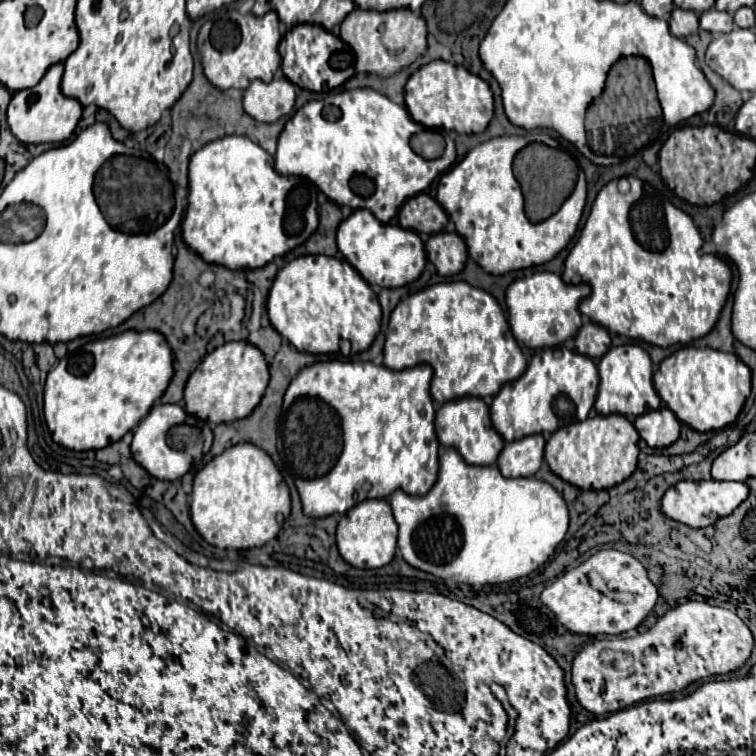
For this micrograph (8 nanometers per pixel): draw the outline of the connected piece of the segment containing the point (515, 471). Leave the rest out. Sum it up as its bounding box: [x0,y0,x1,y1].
[497,435,543,477]

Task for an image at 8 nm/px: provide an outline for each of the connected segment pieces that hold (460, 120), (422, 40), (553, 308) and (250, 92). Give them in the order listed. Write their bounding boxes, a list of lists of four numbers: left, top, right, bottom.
[[405,61,493,133],[341,7,427,77],[507,271,589,349],[243,77,295,123]]

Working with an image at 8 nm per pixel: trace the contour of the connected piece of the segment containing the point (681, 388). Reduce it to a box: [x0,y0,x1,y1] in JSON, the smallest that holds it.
[653,347,751,431]

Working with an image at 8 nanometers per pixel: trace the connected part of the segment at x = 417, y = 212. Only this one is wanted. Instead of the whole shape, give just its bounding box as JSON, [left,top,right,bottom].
[399,193,449,235]

